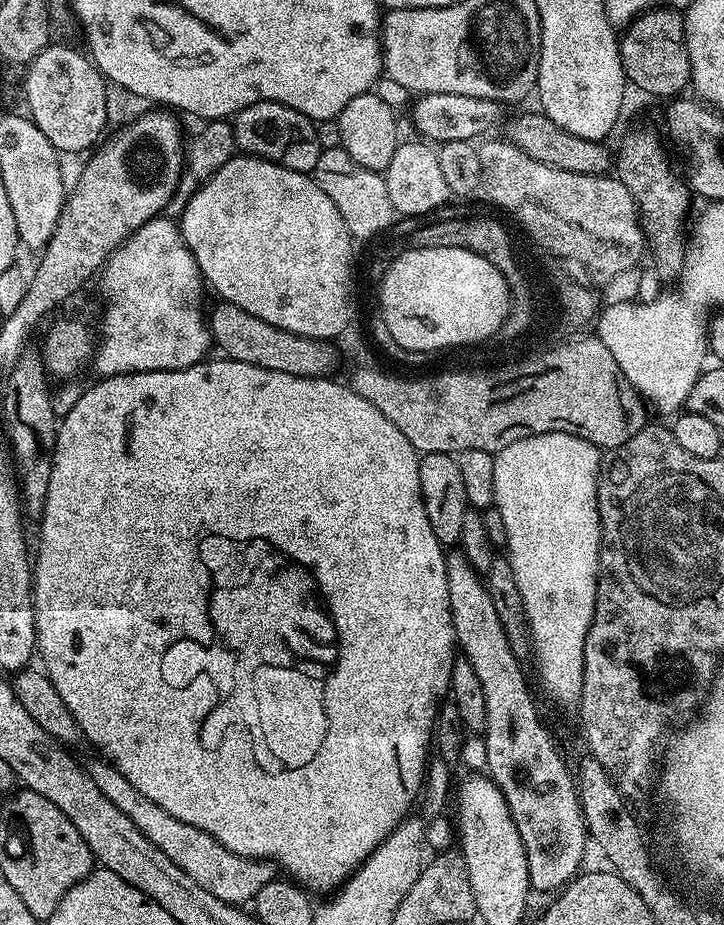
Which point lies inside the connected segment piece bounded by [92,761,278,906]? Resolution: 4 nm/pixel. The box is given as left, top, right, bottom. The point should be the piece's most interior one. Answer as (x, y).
(234, 879)

